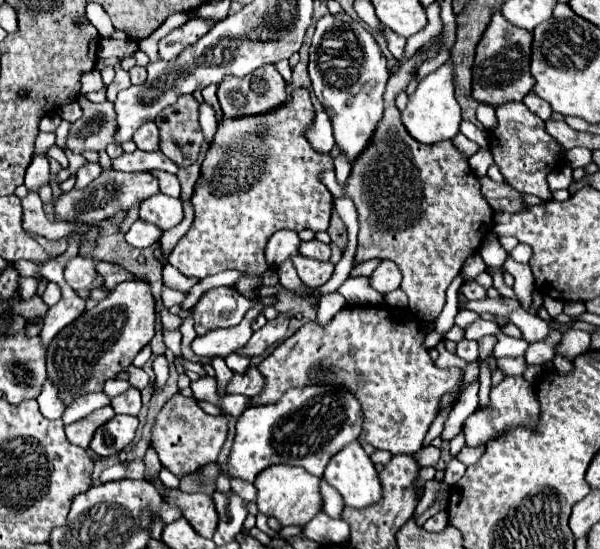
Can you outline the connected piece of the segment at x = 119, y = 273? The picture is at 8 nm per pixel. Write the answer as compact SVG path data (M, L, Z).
M102 262L102 264L98 264L98 266L100 266L98 272L106 272L106 284L110 286L110 290L112 290L116 284L120 284L122 280L132 278L132 274L130 274L128 270L116 270L116 268L112 268L112 264Z

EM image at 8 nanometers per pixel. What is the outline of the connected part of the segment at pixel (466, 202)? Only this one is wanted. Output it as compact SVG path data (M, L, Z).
M438 36L434 44L430 44L426 50L418 50L410 60L400 64L398 72L390 74L390 80L384 90L384 118L378 122L370 138L370 144L354 160L346 184L340 186L336 180L336 174L322 174L322 182L326 184L326 188L330 188L332 196L352 198L358 210L360 232L358 232L358 248L354 256L354 266L370 258L396 262L404 276L402 290L406 292L410 300L410 310L416 316L420 316L420 320L426 320L426 322L432 322L442 312L446 304L446 288L460 274L462 260L466 260L466 256L472 256L482 246L484 238L492 230L492 216L494 216L494 210L480 194L480 184L476 174L470 172L468 160L454 148L454 144L450 140L444 140L442 144L418 144L418 140L414 140L404 128L400 120L400 110L394 104L398 92L402 92L414 80L416 68L422 62L438 56L440 44L442 40Z

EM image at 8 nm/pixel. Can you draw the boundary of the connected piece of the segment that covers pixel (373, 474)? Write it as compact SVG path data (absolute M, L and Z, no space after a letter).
M358 442L342 448L328 462L324 480L340 492L344 506L368 508L382 500L382 484L374 462Z

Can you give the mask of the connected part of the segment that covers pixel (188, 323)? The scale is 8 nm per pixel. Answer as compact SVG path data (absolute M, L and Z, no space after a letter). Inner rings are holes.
M187 317L179 330L182 334L182 356L188 358L188 360L192 360L192 362L210 362L210 358L206 358L206 360L198 360L198 356L194 356L194 354L190 352L190 342L197 336L197 333L194 330L193 318Z

